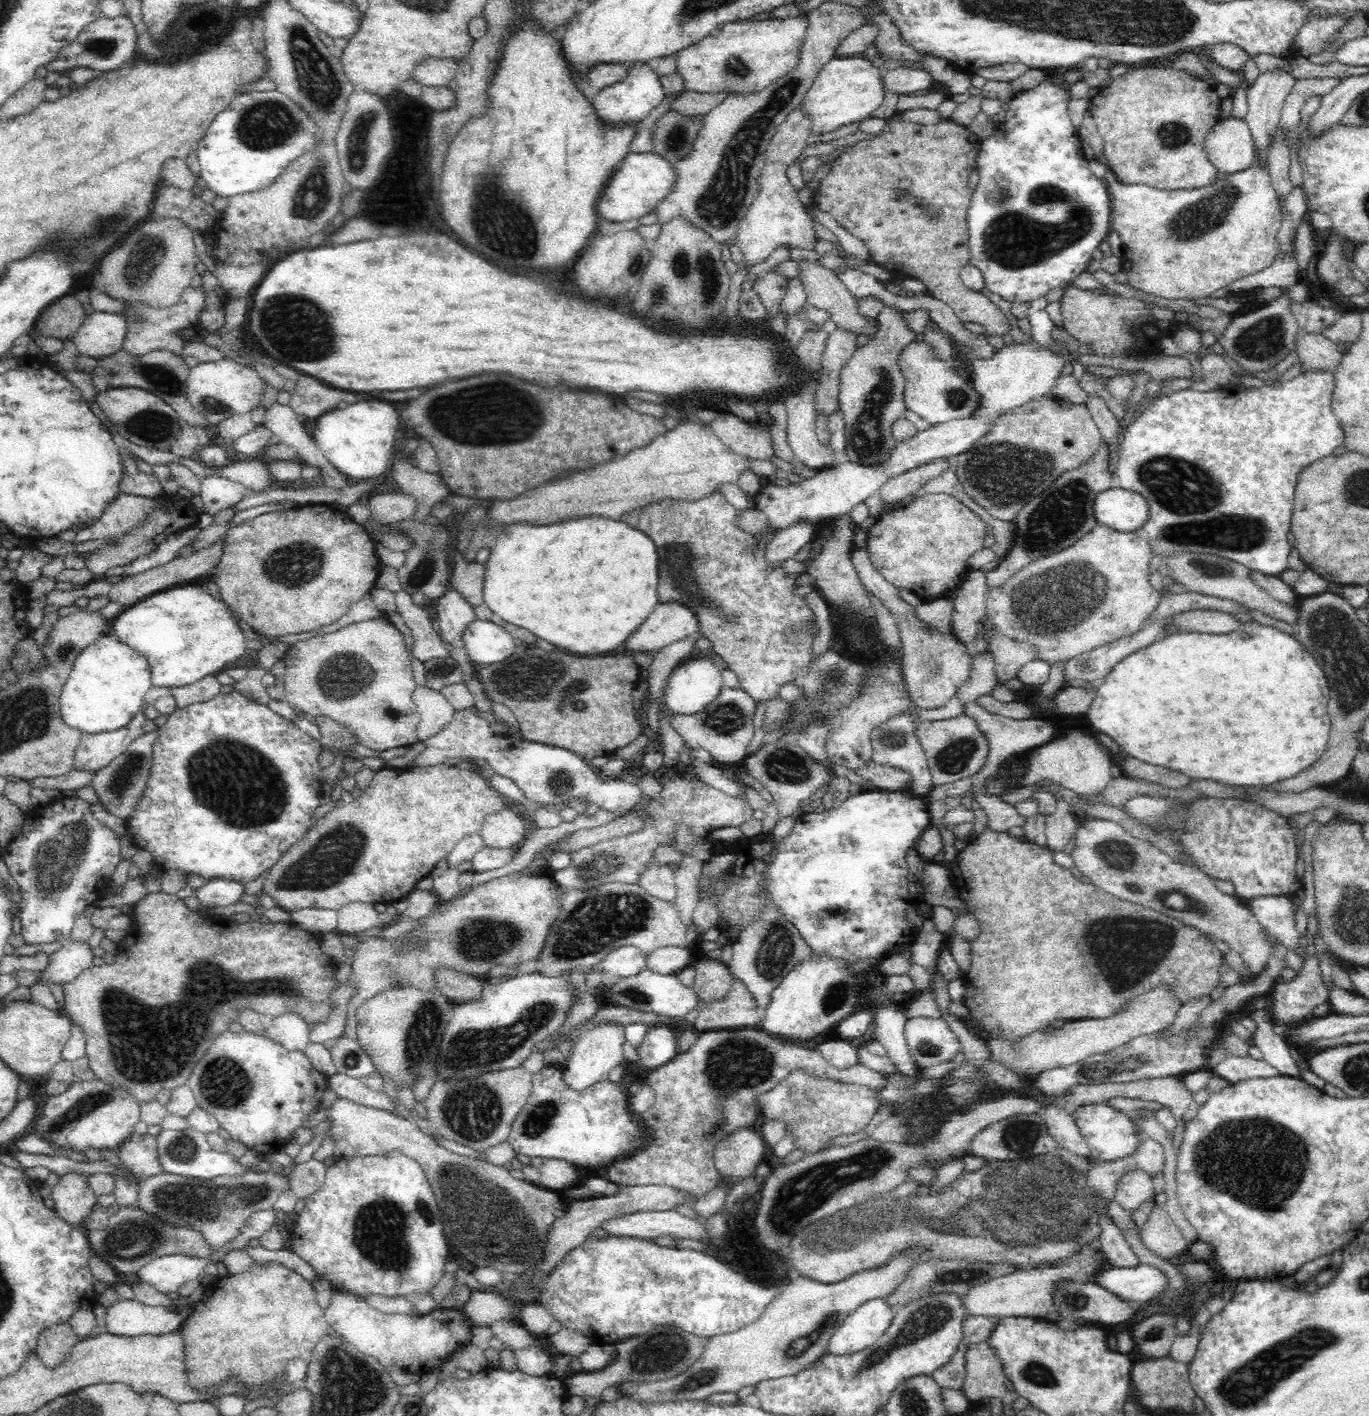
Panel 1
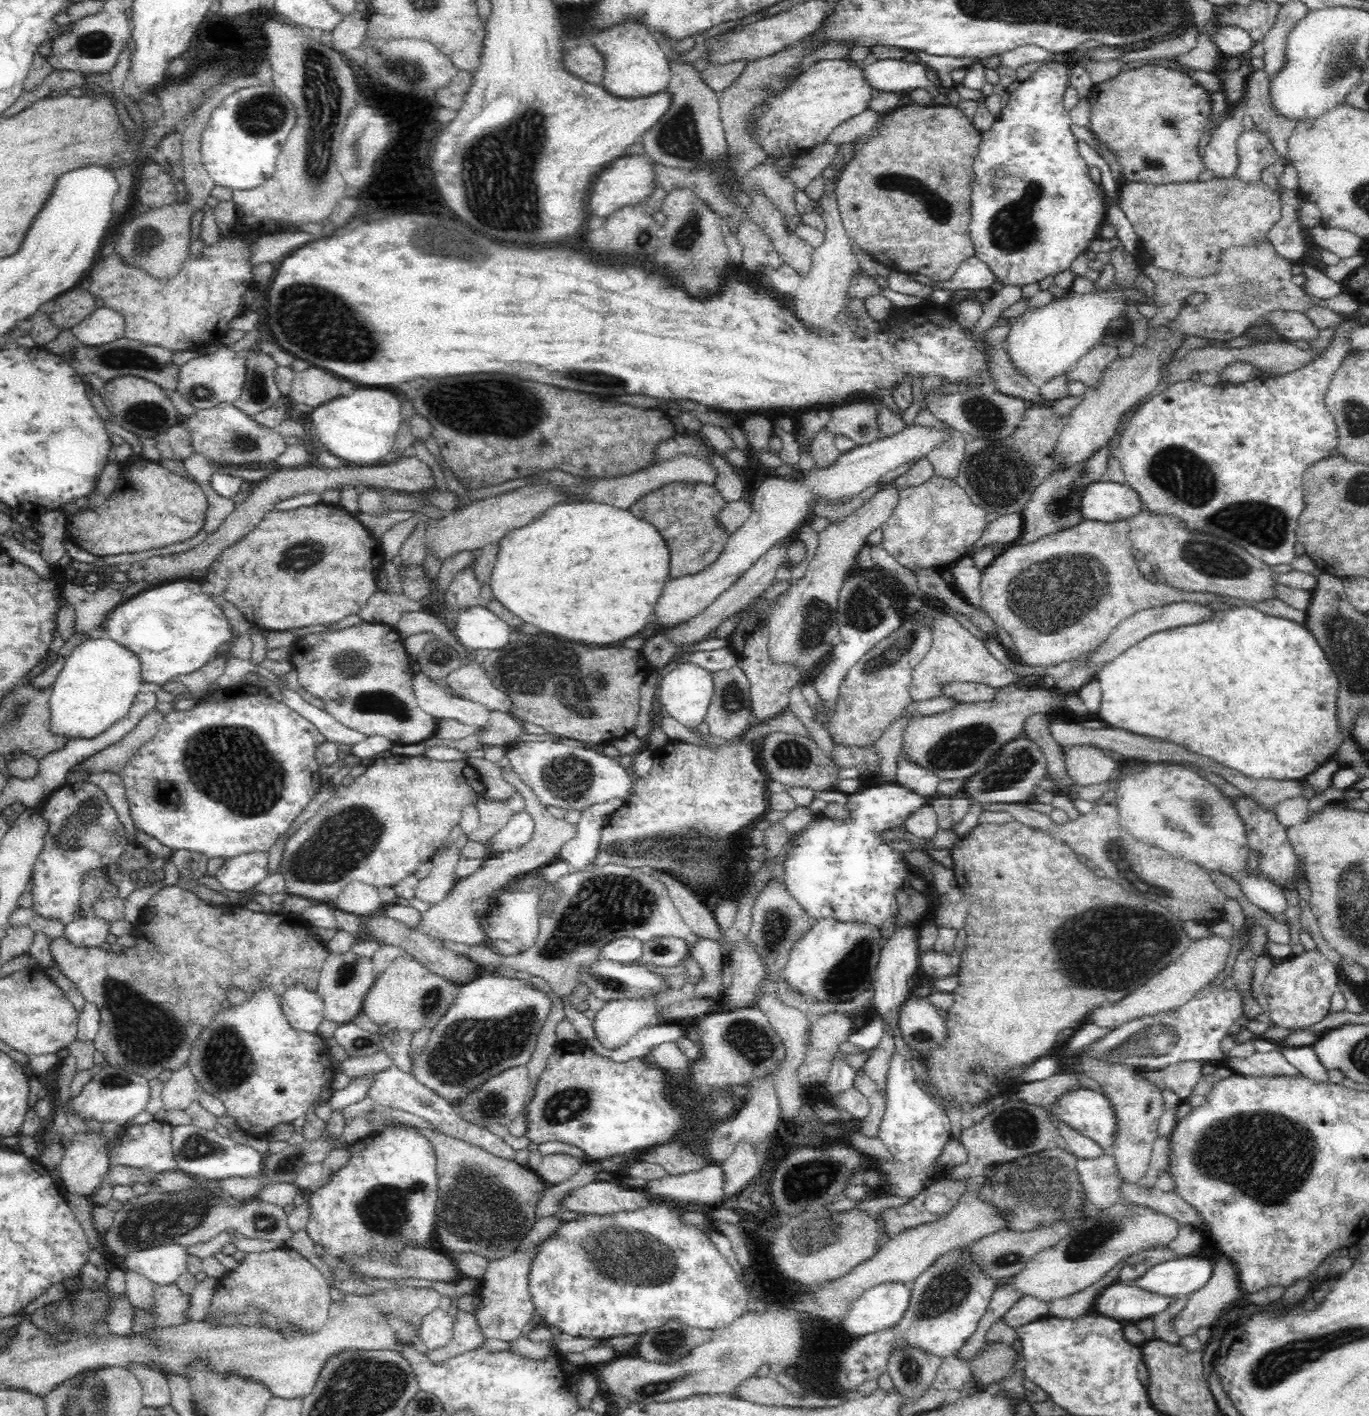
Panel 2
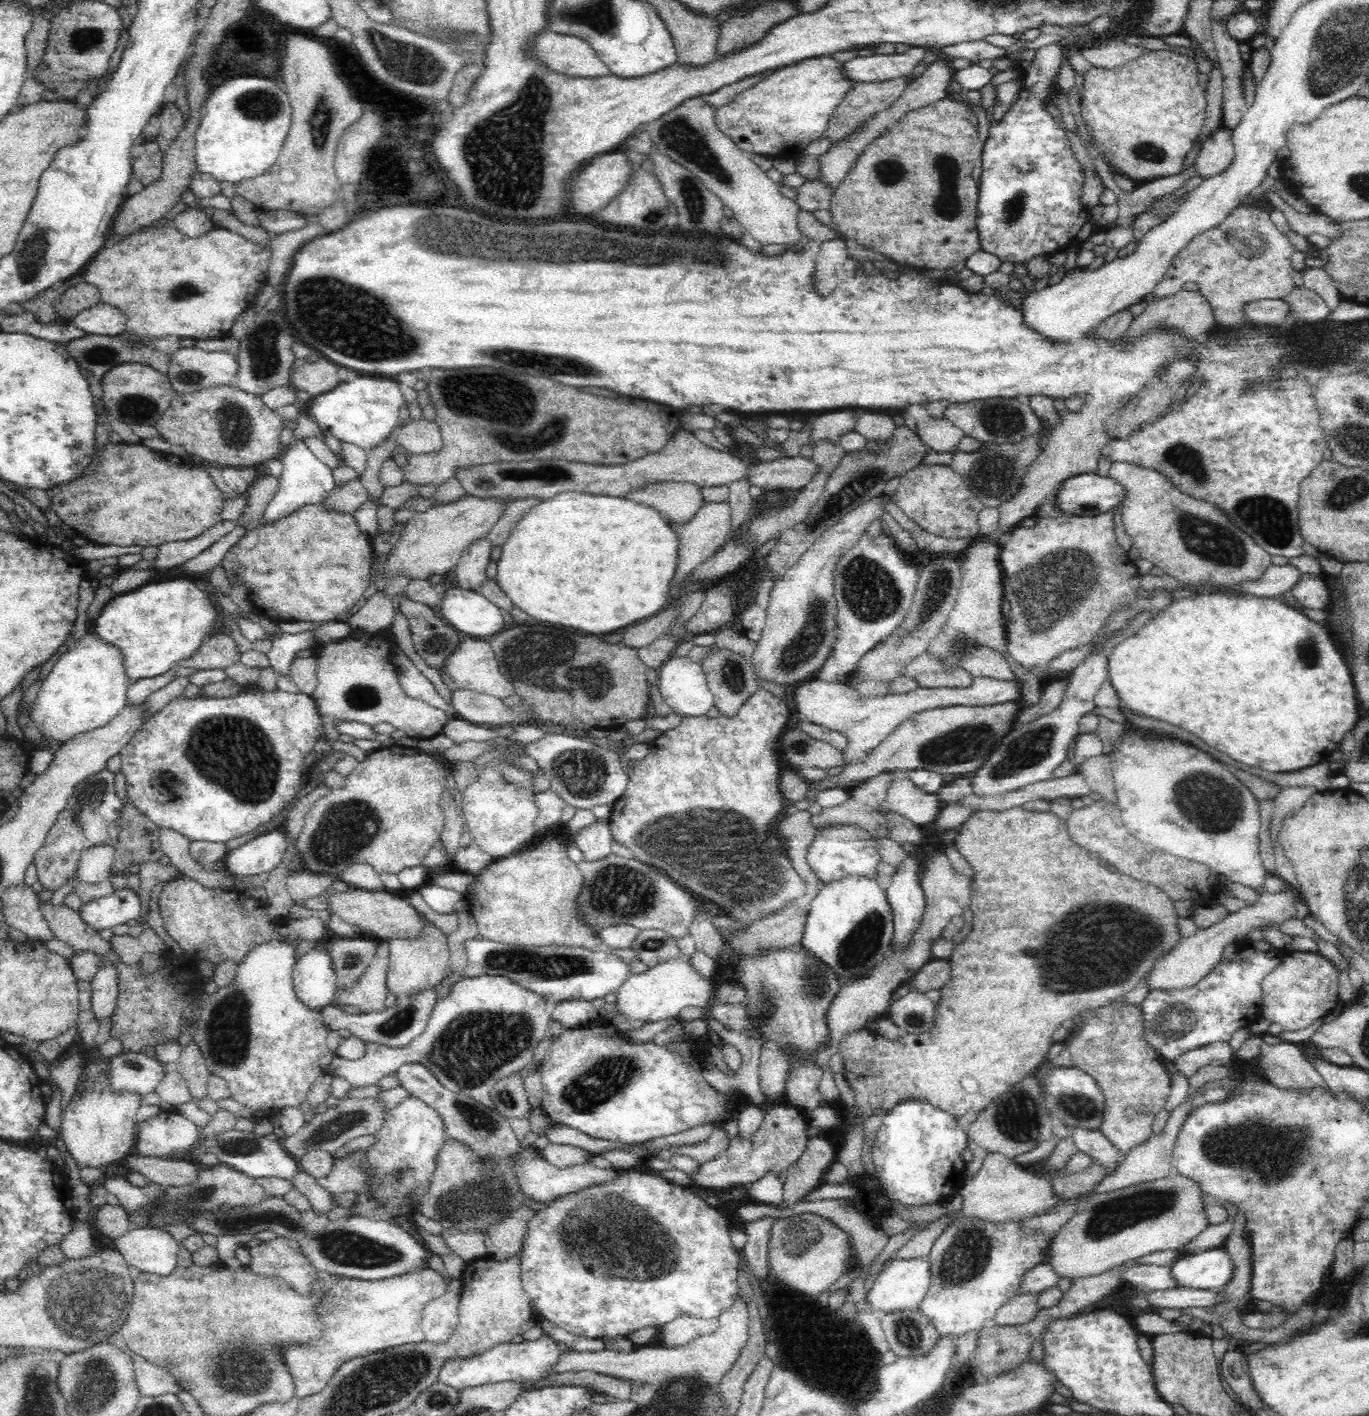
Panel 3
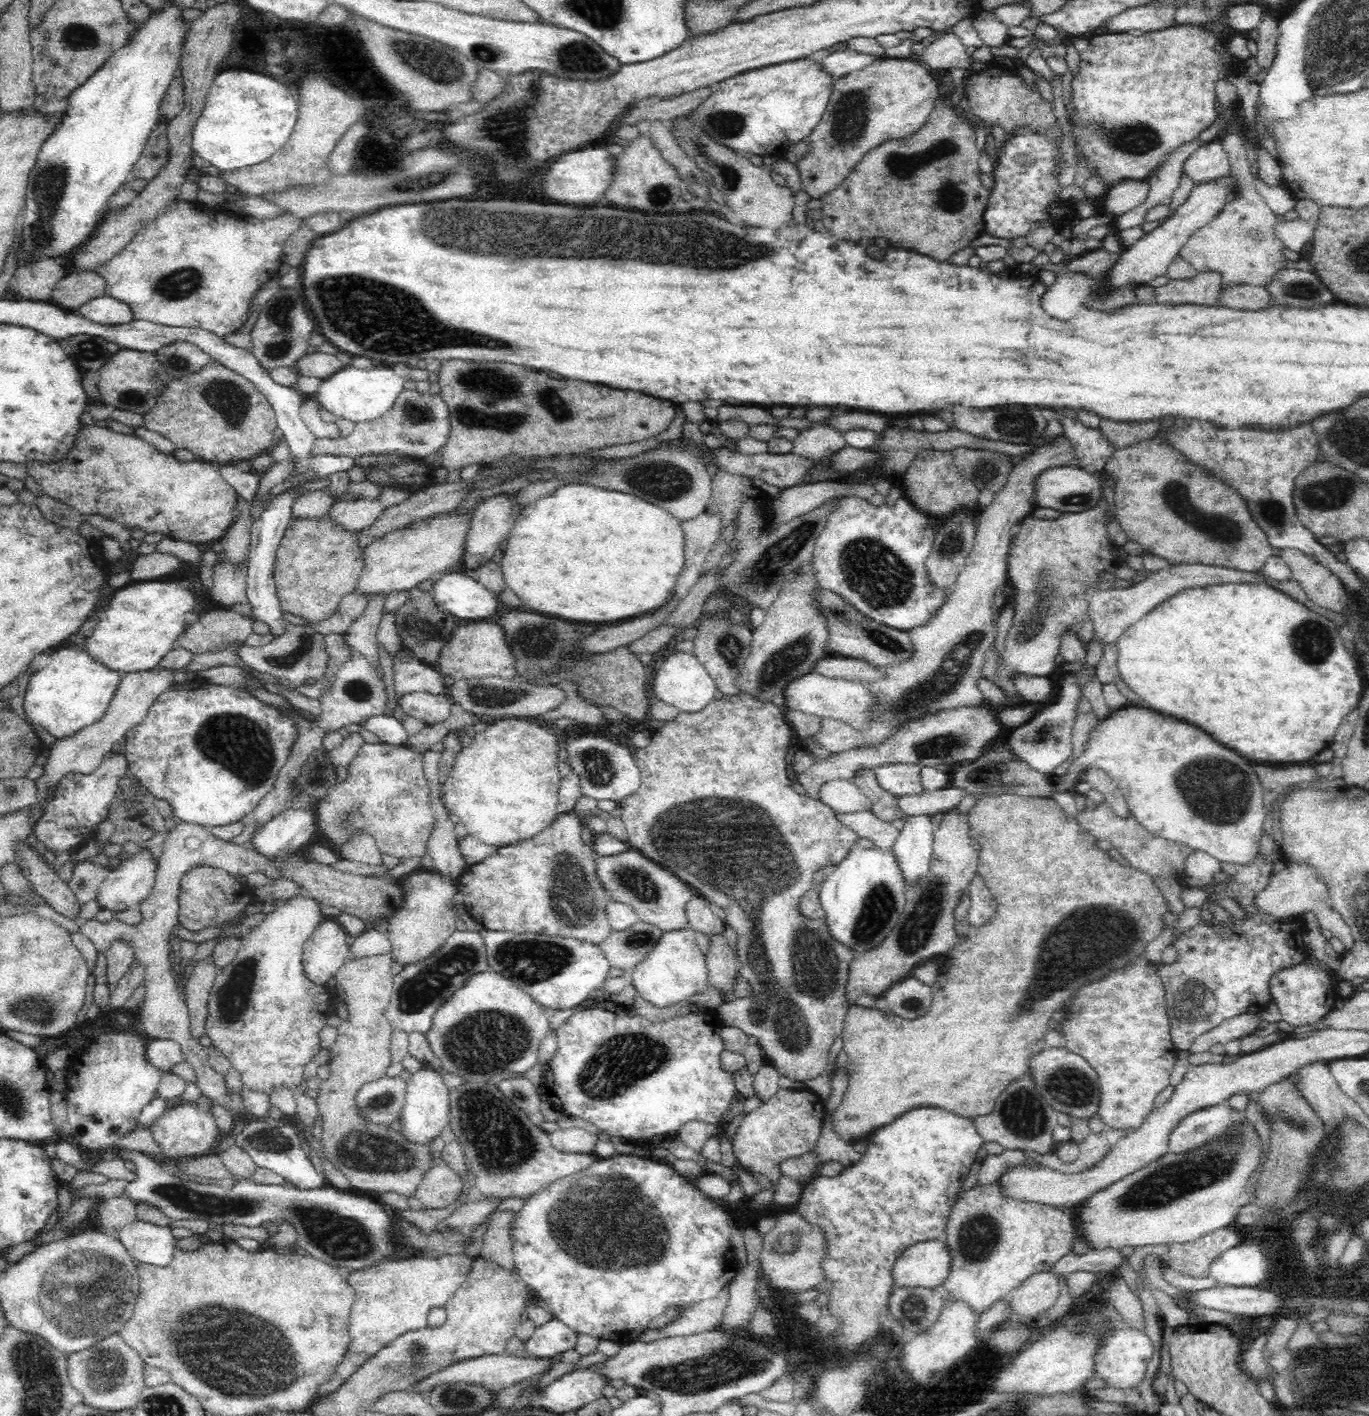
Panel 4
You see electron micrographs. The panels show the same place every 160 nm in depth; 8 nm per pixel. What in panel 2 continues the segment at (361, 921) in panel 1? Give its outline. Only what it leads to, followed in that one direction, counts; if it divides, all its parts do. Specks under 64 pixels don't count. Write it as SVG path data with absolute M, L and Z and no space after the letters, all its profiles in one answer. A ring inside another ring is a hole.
M358 879L345 884L332 905L356 916L367 915L384 907L376 886Z

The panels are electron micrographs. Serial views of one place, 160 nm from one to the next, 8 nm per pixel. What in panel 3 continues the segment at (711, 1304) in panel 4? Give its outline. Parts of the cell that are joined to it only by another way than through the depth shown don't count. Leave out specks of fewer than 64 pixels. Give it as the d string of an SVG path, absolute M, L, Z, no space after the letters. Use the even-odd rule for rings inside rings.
M682 1314L672 1322L659 1327L661 1345L674 1348L698 1338L704 1333L711 1333L718 1326L718 1317L695 1317Z

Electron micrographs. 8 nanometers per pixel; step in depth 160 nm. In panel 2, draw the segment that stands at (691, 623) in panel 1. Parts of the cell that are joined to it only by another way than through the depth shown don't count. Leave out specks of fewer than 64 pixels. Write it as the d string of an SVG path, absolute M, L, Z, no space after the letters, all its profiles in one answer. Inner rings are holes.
M920 425L904 427L898 434L878 437L872 442L858 445L848 436L835 436L840 458L824 470L810 470L788 478L771 477L764 480L752 494L749 519L736 532L727 536L718 556L705 567L692 574L668 577L664 590L654 606L656 629L667 632L677 628L700 614L723 590L726 590L741 574L744 574L767 550L780 540L792 535L793 528L812 514L811 500L822 496L828 504L850 500L855 494L890 475L896 474L947 439L945 434Z

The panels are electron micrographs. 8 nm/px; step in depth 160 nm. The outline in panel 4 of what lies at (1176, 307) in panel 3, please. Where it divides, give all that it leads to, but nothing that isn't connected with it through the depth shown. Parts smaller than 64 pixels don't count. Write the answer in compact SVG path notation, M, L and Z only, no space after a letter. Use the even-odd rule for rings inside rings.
M1214 270L1198 272L1194 278L1170 280L1154 290L1154 297L1160 303L1210 303L1218 305L1219 292L1223 286L1223 275Z

